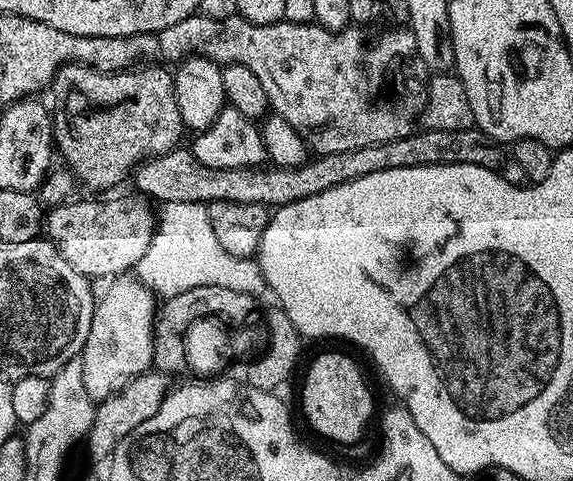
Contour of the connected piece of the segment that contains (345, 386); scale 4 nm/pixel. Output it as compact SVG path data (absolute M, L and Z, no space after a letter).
M343 353L317 354L303 377L303 413L321 436L339 445L361 440L375 413L375 401L358 363Z

